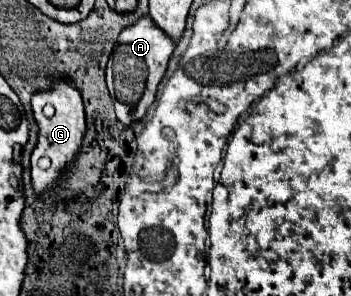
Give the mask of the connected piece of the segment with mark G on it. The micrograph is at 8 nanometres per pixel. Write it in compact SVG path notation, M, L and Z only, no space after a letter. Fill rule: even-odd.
M57 78L49 90L35 92L31 98L31 110L33 110L35 122L39 126L37 146L31 154L31 176L33 176L33 188L37 190L37 194L41 194L61 176L61 170L79 152L83 134L85 134L85 112L83 112L83 102L81 102L81 94L79 94L77 86L67 82L65 78L61 78L61 80ZM49 106L53 108L53 114L45 114L45 108L49 108Z

